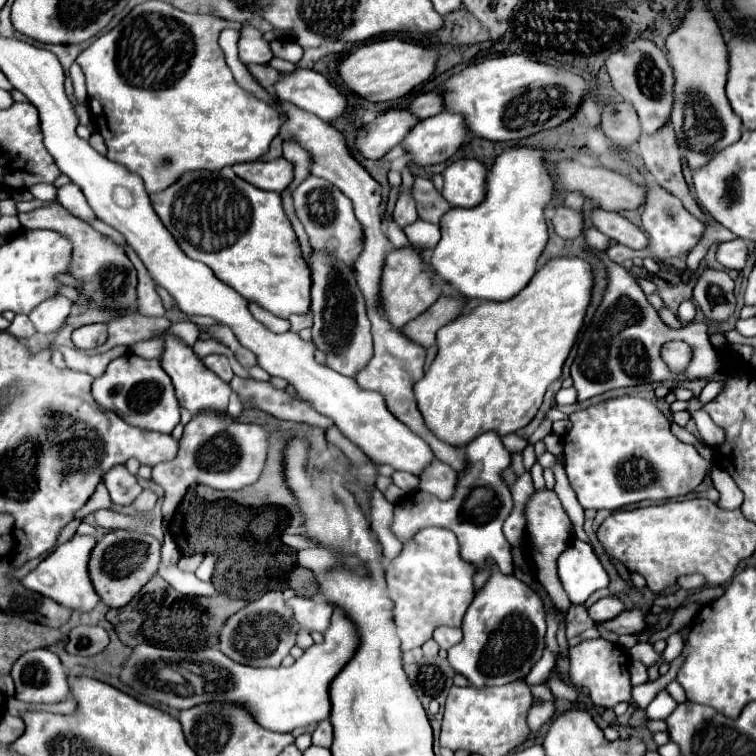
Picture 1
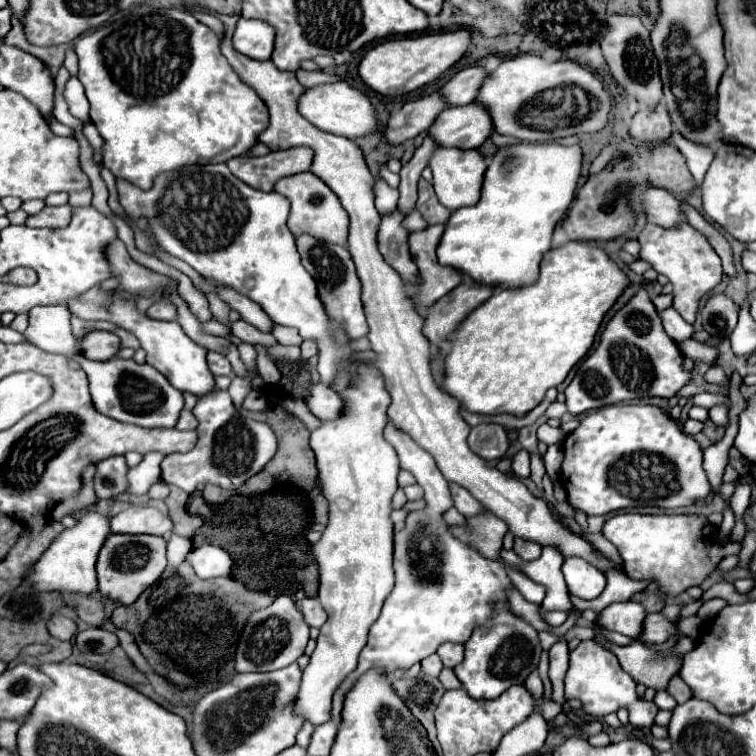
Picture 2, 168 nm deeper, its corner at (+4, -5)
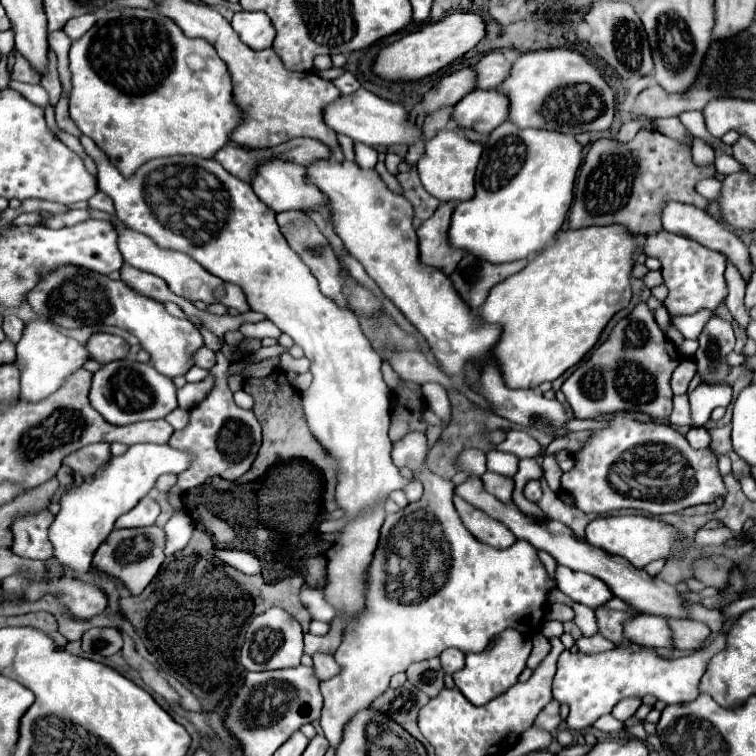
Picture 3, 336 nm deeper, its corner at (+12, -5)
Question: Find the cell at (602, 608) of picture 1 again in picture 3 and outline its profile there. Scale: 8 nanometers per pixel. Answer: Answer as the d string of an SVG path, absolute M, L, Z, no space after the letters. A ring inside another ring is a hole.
M634 614L624 620L624 636L640 646L648 648L670 648L670 628L662 616Z

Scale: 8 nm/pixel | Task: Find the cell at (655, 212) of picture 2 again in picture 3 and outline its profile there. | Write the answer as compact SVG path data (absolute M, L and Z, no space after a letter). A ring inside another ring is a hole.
M668 202L664 208L662 208L662 228L666 232L674 232L674 234L680 234L684 238L692 238L712 250L718 250L722 254L726 254L736 266L738 270L742 272L742 276L748 276L750 274L750 254L748 254L748 248L740 242L740 238L728 230L722 222L714 220L712 216L708 216L704 210L696 208L696 206L688 206L688 204L680 204L680 202Z

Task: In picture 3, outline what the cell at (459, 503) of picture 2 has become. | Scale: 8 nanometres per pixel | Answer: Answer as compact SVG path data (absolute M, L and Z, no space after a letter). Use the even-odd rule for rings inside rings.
M454 496L454 506L456 506L456 512L462 518L464 526L480 542L484 542L484 544L488 544L492 548L508 548L508 546L512 546L516 542L516 536L502 522L490 518L480 508L474 508L464 498Z

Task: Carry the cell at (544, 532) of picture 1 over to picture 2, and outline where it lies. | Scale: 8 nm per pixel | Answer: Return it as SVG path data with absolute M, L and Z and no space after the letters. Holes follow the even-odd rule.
M558 642L550 648L550 682L552 682L552 700L564 704L564 674L568 670L568 646L566 642Z

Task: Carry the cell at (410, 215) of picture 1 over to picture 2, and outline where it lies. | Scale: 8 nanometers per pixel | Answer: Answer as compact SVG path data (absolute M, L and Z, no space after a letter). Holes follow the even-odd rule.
M426 136L424 142L416 148L414 156L400 170L400 186L398 186L400 200L398 200L398 206L404 214L408 214L416 204L416 184L420 180L422 170L428 166L428 160L430 160L434 148L436 148L436 140L432 136Z

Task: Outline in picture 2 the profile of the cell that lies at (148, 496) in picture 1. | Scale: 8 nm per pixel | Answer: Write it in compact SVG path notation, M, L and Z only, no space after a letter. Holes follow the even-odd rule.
M160 480L160 482L156 482L156 484L150 488L148 498L152 498L152 500L156 500L156 498L158 498L158 500L164 500L168 494L170 494L170 486Z

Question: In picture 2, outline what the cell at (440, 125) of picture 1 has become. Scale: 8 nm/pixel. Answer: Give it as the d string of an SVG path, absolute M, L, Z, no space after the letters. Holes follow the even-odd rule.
M472 102L468 106L446 108L436 118L436 124L432 124L430 132L432 136L436 136L438 146L454 146L468 150L480 148L494 132L494 124L484 104Z

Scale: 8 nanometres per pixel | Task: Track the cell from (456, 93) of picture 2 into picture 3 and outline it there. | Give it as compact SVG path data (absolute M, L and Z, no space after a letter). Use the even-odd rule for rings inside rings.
M490 52L486 54L476 66L476 88L478 90L494 90L510 70L510 58L504 52Z

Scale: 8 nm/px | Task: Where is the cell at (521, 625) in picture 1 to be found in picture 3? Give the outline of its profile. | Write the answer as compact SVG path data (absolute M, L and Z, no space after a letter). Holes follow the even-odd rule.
M508 628L502 634L498 634L492 642L490 648L486 648L480 654L466 654L466 664L460 672L454 672L452 678L458 686L458 690L476 706L486 704L488 700L500 696L506 692L512 684L518 682L520 672L526 668L526 660L532 652L532 640L524 638L518 630Z

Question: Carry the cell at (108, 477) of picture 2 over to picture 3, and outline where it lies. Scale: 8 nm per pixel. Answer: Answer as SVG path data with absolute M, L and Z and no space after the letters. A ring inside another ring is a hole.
M100 442L100 444L90 444L84 446L80 450L76 450L74 454L64 458L64 464L70 466L74 470L74 474L82 476L82 480L90 480L92 476L96 476L102 466L112 458L110 454L110 444Z

